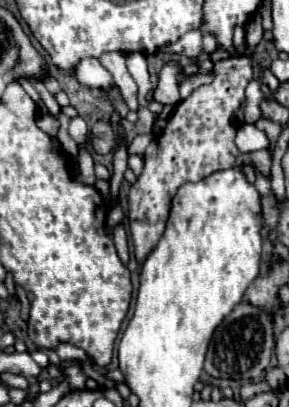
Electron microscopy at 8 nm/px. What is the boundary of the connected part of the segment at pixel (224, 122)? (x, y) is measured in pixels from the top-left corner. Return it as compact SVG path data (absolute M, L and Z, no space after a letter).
M233 56L227 60L221 60L215 64L215 78L211 84L203 84L197 90L193 90L193 94L185 100L181 100L175 110L171 112L165 128L161 130L161 134L157 134L151 144L145 150L143 156L143 172L137 178L137 182L131 186L129 190L129 230L131 230L131 238L135 244L135 258L139 264L143 264L143 260L149 256L149 252L157 246L159 238L165 232L165 224L169 218L169 210L171 210L171 200L177 194L179 186L185 182L199 182L203 178L207 178L213 172L219 170L227 170L227 168L237 168L245 174L245 178L255 184L255 170L249 164L237 164L237 156L241 154L239 148L235 146L235 134L237 134L237 122L235 122L235 110L243 104L245 100L245 86L247 82L253 78L253 58L245 58L245 56Z

